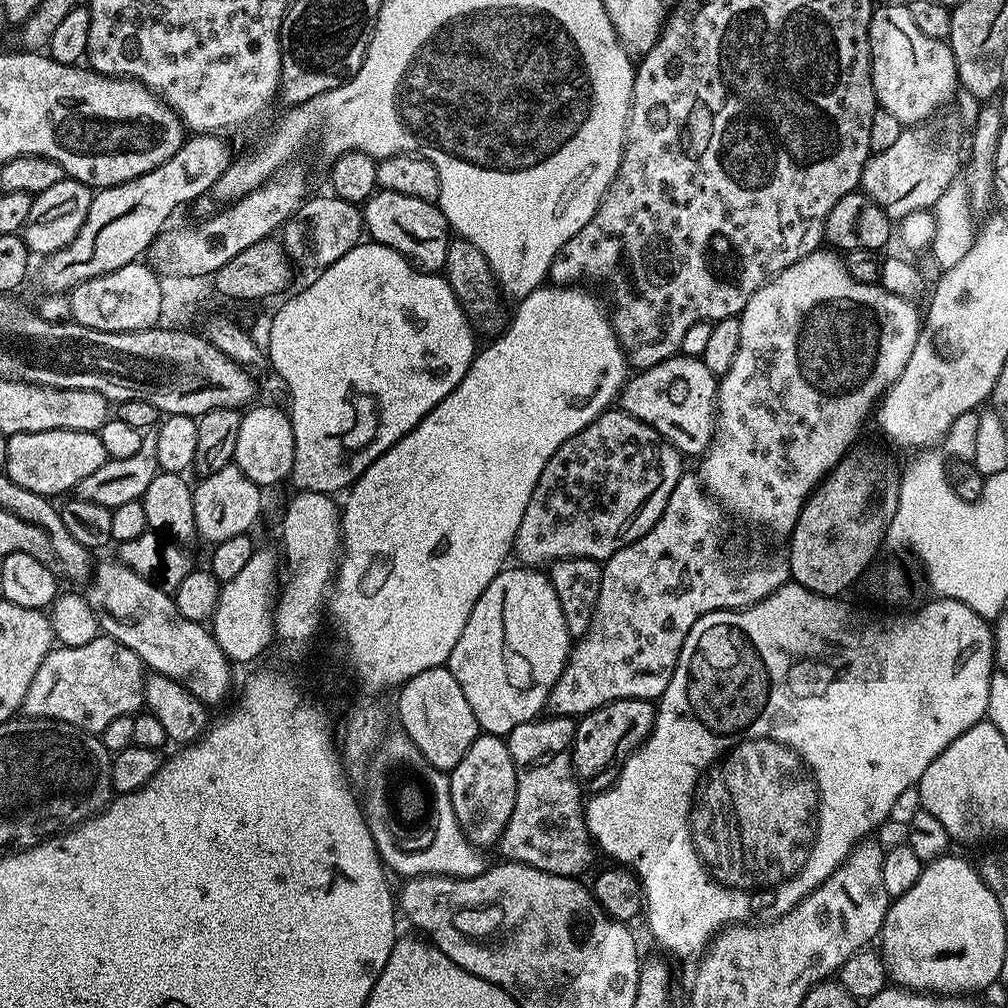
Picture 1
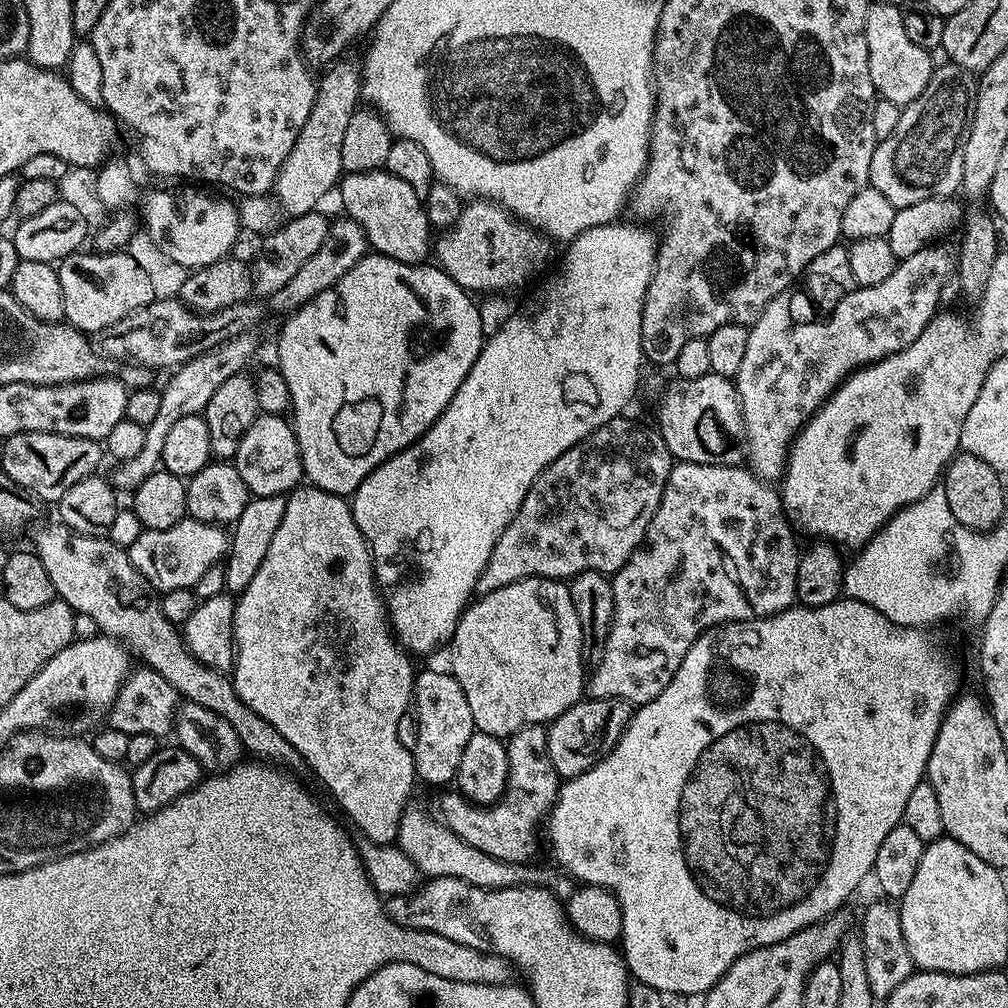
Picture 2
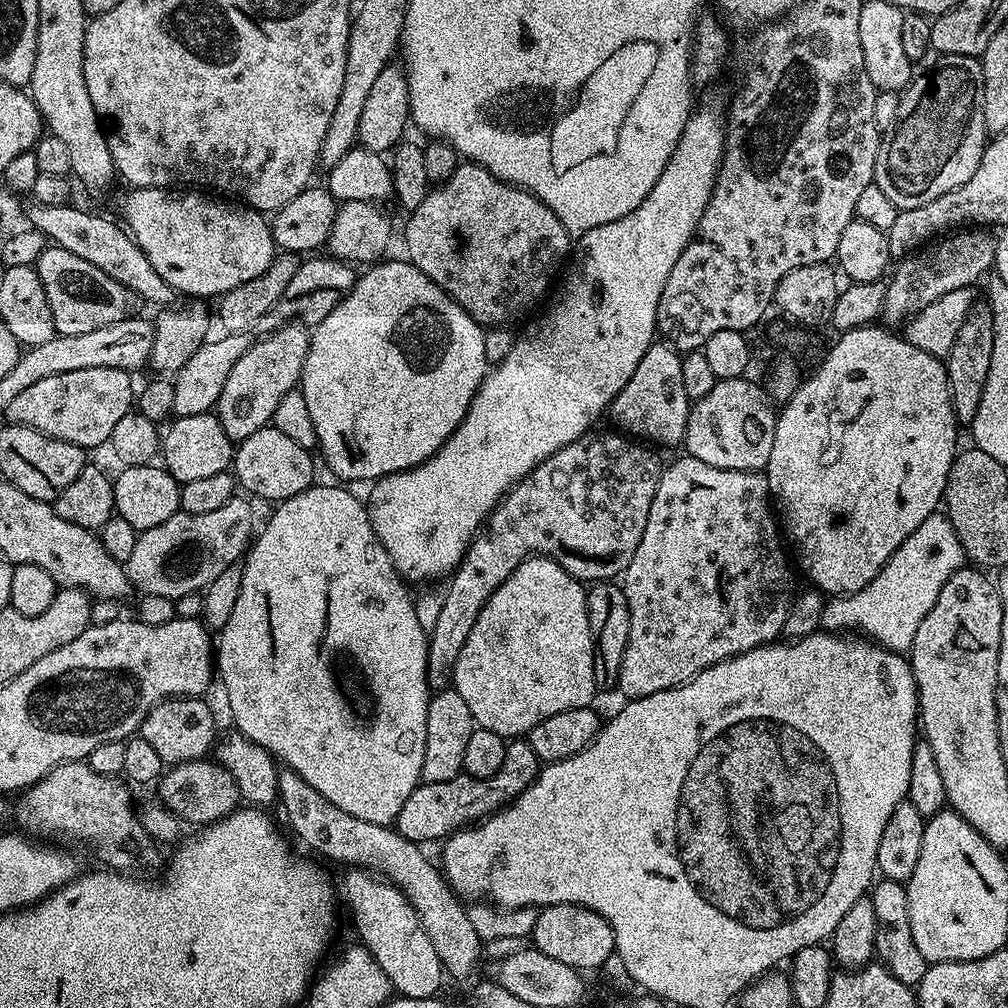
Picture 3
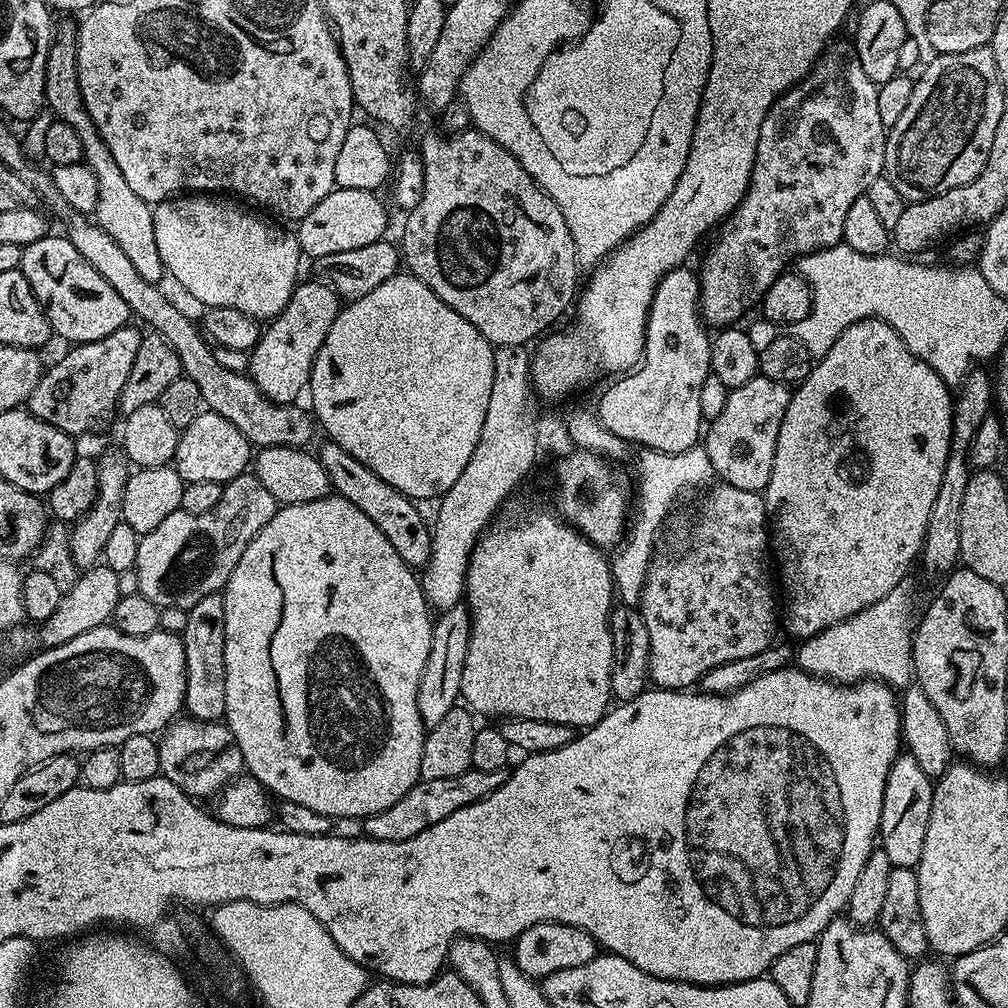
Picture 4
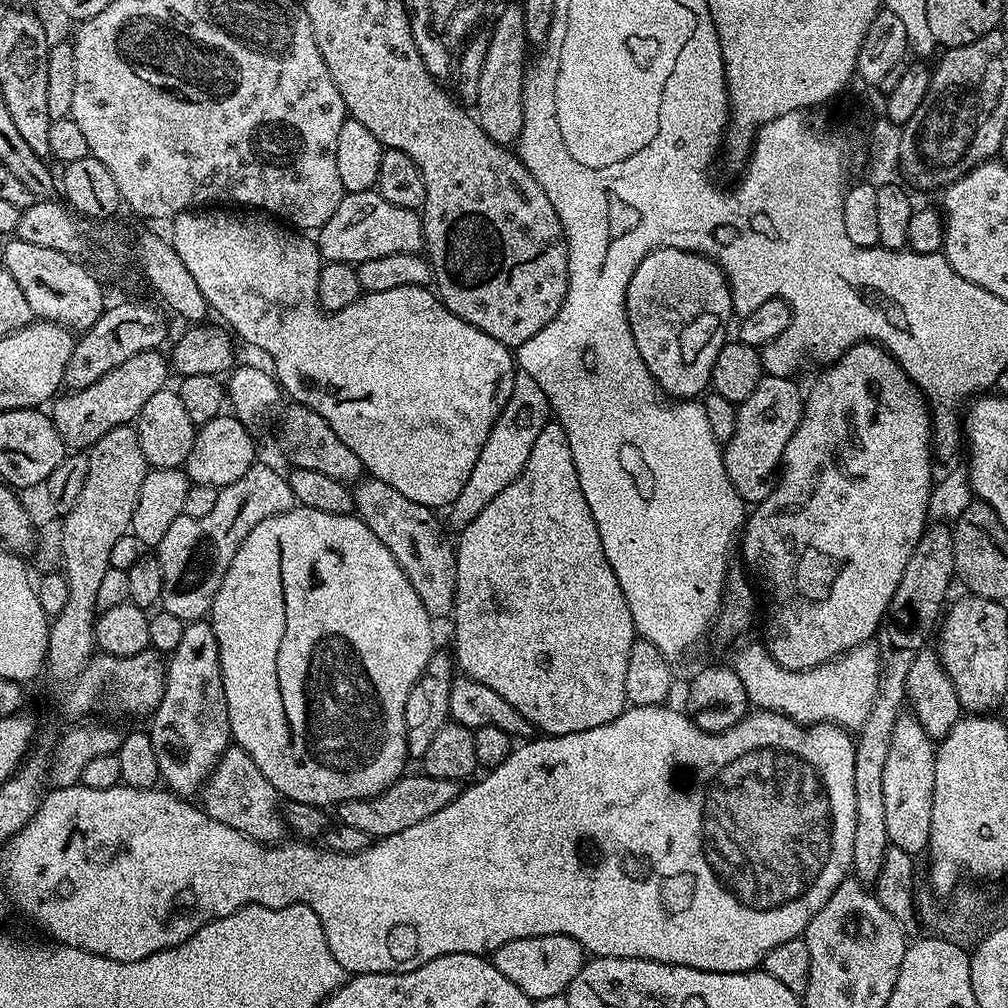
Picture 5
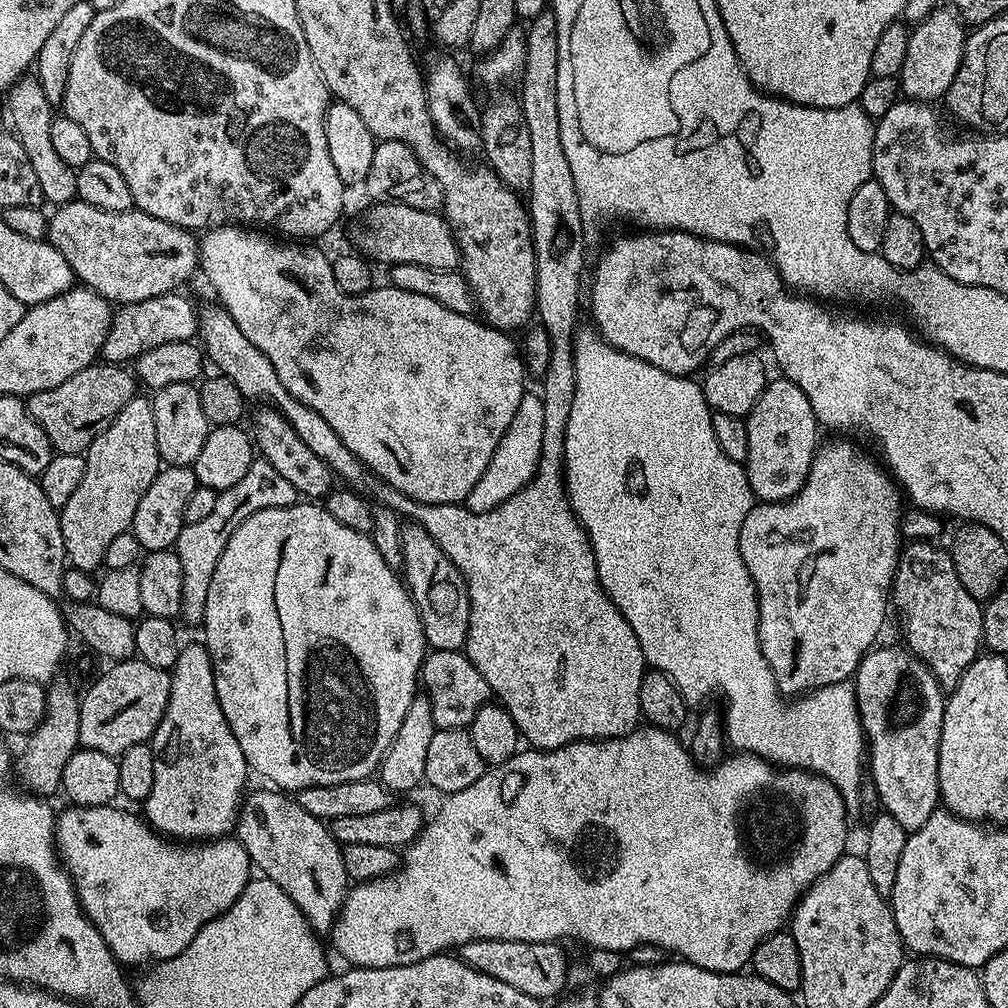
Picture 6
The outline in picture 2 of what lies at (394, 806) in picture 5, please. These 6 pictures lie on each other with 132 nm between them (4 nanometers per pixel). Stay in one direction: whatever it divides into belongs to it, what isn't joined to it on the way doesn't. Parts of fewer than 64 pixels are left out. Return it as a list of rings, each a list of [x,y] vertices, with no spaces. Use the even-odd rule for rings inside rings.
[[[539,724],[526,726],[507,737],[508,784],[499,800],[491,806],[477,806],[461,796],[459,791],[441,791],[444,793],[436,804],[437,813],[435,812],[439,823],[470,846],[496,860],[528,864],[536,852],[536,827],[545,823],[548,813],[552,811],[552,805],[556,803],[556,793],[562,783],[546,750],[547,737],[547,731]]]

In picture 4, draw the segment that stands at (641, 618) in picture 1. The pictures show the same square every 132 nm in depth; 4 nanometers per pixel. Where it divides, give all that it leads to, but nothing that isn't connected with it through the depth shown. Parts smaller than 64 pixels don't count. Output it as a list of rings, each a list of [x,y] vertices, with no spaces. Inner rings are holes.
[[[723,482],[713,483],[708,490],[709,492],[704,496],[704,501],[700,504],[700,509],[696,512],[696,517],[692,520],[692,525],[678,525],[676,533],[665,542],[664,549],[662,549],[662,544],[659,551],[653,555],[652,561],[648,563],[648,573],[640,591],[638,607],[642,618],[646,622],[646,631],[650,634],[650,666],[648,667],[648,675],[651,683],[657,688],[691,689],[693,686],[699,685],[700,679],[710,670],[714,670],[714,666],[722,666],[726,662],[734,662],[738,658],[750,658],[750,654],[758,654],[762,650],[771,648],[774,643],[772,635],[776,632],[776,624],[778,628],[776,596],[772,593],[774,576],[773,573],[772,576],[768,573],[768,564],[770,568],[770,532],[768,529],[768,511],[764,505],[763,495],[750,490],[738,490],[738,486],[730,486]]]

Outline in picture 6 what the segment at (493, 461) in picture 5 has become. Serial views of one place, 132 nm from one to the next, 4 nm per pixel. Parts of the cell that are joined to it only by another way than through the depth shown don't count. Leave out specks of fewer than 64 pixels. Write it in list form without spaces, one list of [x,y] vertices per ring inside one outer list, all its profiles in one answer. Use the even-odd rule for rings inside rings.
[[[532,390],[525,391],[522,402],[518,402],[518,411],[514,414],[514,422],[506,426],[506,434],[502,434],[502,442],[498,442],[498,450],[494,450],[494,458],[490,458],[490,466],[486,466],[486,474],[474,482],[474,490],[464,499],[464,507],[471,512],[494,510],[506,498],[518,494],[522,486],[526,486],[534,478],[538,470],[538,462],[542,454],[542,406],[543,399]]]

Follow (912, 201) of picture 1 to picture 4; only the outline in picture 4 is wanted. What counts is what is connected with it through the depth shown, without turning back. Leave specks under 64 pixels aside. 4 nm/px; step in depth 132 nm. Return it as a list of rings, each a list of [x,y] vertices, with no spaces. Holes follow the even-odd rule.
[[[991,47],[958,54],[939,53],[934,62],[923,65],[922,71],[924,73],[920,77],[915,77],[906,111],[892,128],[887,129],[884,142],[884,175],[898,194],[902,194],[905,202],[934,198],[978,178],[990,158],[994,130],[998,130],[998,122],[1002,122],[1002,114],[1006,110],[1006,89],[1000,85]]]

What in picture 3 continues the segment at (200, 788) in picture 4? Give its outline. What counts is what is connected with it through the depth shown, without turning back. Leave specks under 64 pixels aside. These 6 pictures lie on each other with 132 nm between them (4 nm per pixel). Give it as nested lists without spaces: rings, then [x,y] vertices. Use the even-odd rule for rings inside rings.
[[[165,698],[153,706],[140,723],[139,736],[158,750],[158,758],[162,758],[165,765],[203,760],[213,751],[218,740],[218,727],[204,702],[200,698]]]

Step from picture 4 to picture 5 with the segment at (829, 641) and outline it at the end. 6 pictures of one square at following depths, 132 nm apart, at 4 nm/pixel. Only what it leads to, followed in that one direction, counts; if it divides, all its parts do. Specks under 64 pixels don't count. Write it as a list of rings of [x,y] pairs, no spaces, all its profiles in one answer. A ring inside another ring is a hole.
[[[757,642],[746,645],[737,654],[734,667],[738,678],[742,678],[742,686],[746,686],[749,705],[766,712],[780,712],[805,726],[832,723],[849,730],[859,729],[878,694],[880,659],[872,642],[859,644],[831,662],[806,672],[786,670],[774,662],[763,643]]]

